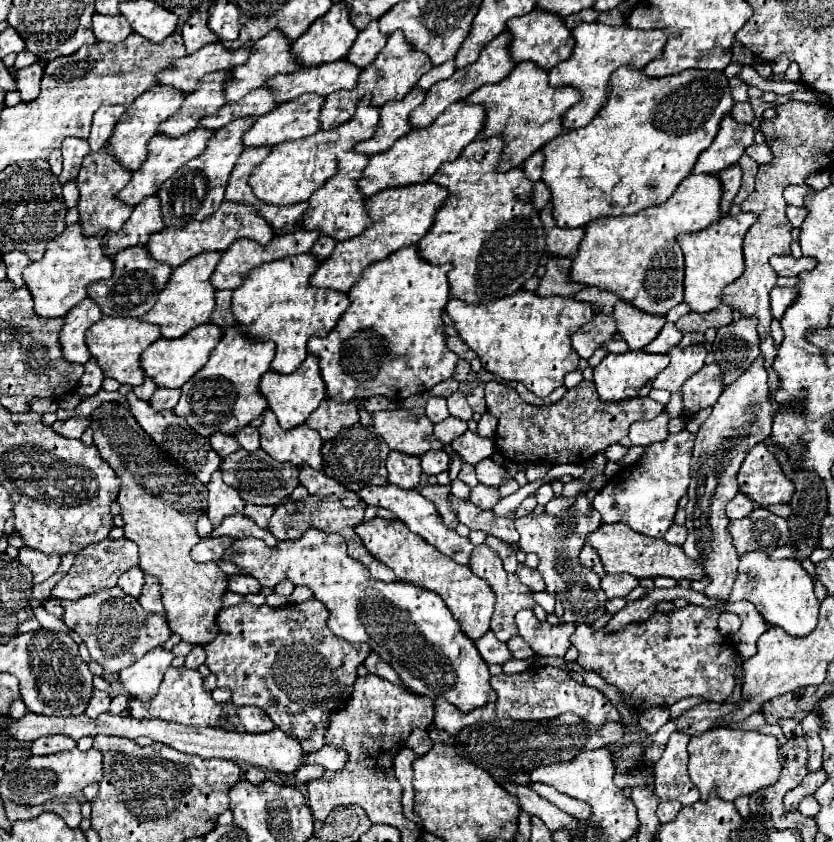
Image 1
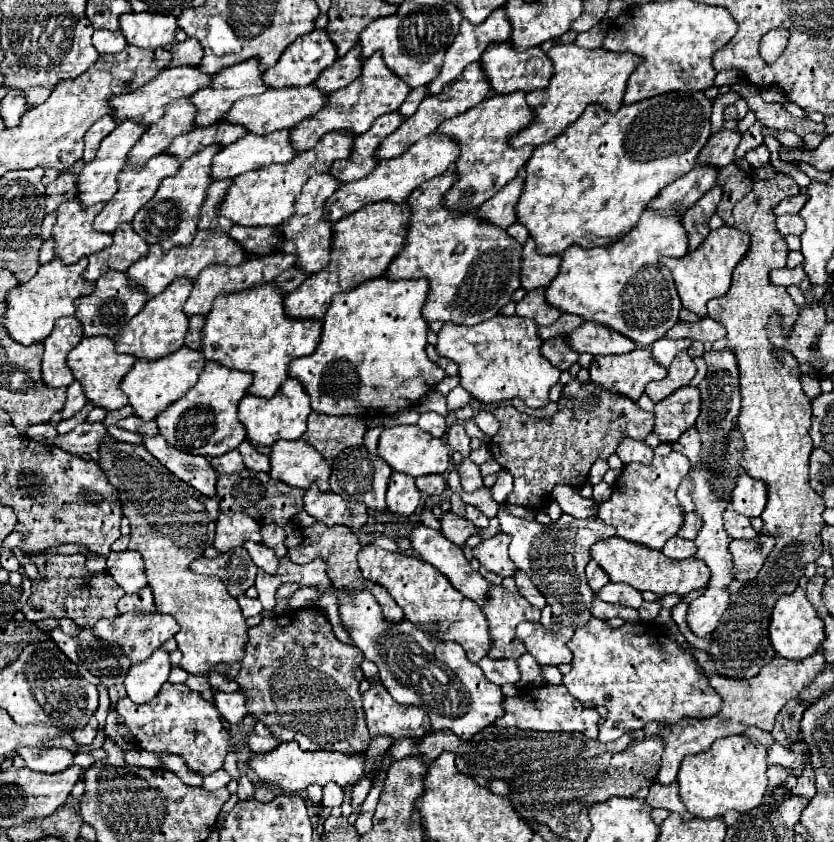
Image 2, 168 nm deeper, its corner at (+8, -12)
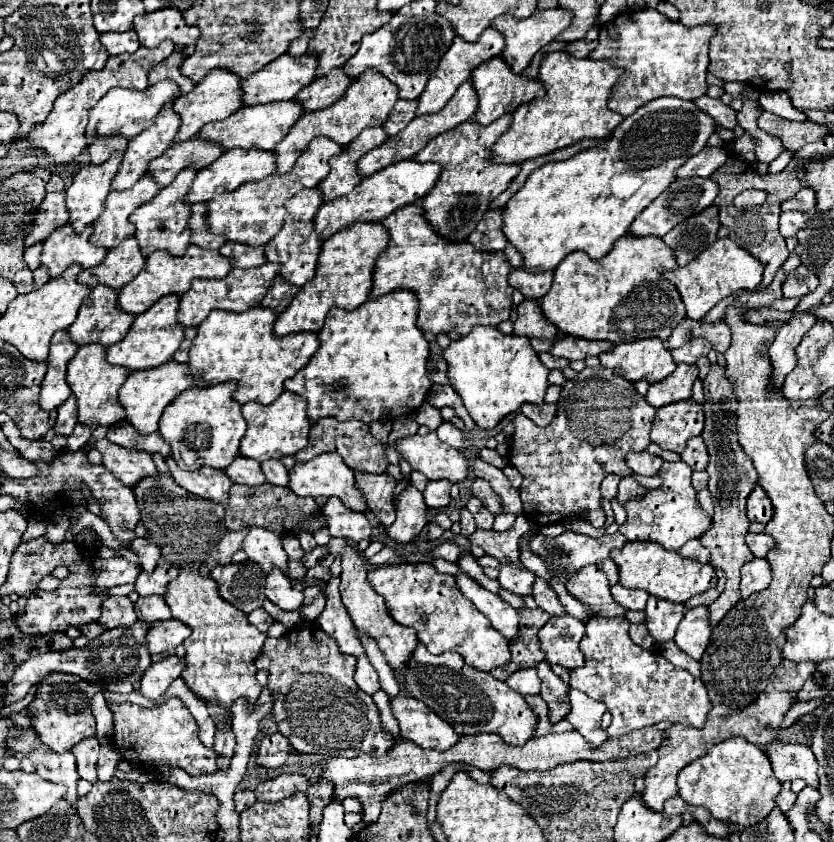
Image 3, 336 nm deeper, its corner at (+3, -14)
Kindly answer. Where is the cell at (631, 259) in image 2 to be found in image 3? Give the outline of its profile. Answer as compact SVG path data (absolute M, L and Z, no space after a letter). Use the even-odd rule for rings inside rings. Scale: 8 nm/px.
M621 236L613 250L601 260L589 258L585 252L571 252L561 264L555 268L555 278L551 290L541 298L541 310L545 318L555 324L561 332L571 336L587 338L587 340L611 340L615 344L621 342L637 342L643 338L659 338L667 342L673 328L687 318L685 304L677 292L677 288L665 280L663 272L677 266L675 252L665 246L659 236Z

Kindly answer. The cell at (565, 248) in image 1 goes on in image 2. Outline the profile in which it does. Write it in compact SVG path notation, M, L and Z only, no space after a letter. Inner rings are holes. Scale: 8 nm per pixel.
M532 238L522 248L522 270L520 270L520 284L526 292L544 288L556 278L560 268L560 256L542 256L536 252L536 244Z

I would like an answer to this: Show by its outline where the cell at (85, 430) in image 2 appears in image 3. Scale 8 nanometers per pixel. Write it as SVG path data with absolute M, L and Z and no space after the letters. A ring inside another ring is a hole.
M107 438L97 442L87 442L83 446L85 452L99 450L103 456L103 466L113 472L125 486L133 486L143 476L155 476L157 468L153 464L153 458L149 452L143 450L129 450L119 444L109 442Z

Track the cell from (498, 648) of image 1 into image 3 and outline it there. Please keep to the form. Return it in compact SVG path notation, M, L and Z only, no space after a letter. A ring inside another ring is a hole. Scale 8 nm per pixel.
M525 668L525 670L517 670L513 672L513 676L509 676L505 682L509 682L509 688L513 688L519 694L537 694L539 692L539 676L535 668Z

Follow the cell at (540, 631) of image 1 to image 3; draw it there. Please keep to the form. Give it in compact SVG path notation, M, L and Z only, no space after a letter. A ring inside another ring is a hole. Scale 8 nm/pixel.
M553 616L539 630L537 638L541 650L545 652L547 664L561 664L567 670L579 668L583 664L583 654L579 650L579 640L583 638L585 624L573 616Z

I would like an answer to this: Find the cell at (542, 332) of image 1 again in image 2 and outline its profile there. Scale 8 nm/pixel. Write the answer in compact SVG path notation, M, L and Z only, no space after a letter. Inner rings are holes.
M502 316L480 326L456 326L444 324L438 332L436 350L440 356L458 364L460 386L482 404L498 404L504 400L520 398L530 408L544 408L548 400L548 390L558 382L560 370L554 368L540 354L542 340L538 338L536 322L528 322L520 316Z

